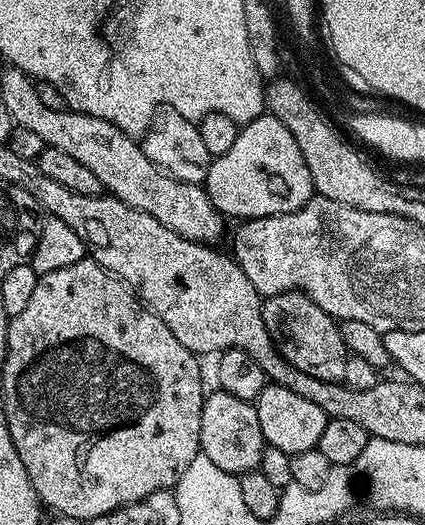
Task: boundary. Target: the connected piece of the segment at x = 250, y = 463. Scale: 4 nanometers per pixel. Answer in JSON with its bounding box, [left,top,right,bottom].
[199,391,267,475]

